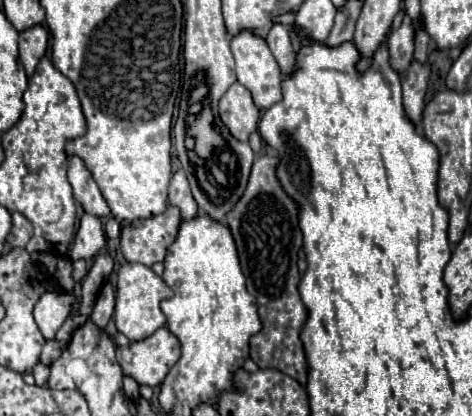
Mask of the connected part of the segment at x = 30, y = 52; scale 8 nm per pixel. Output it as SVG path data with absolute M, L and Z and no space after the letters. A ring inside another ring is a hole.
M34 25L20 33L20 61L30 77L38 65L38 61L46 55L48 49L48 31L42 25Z

